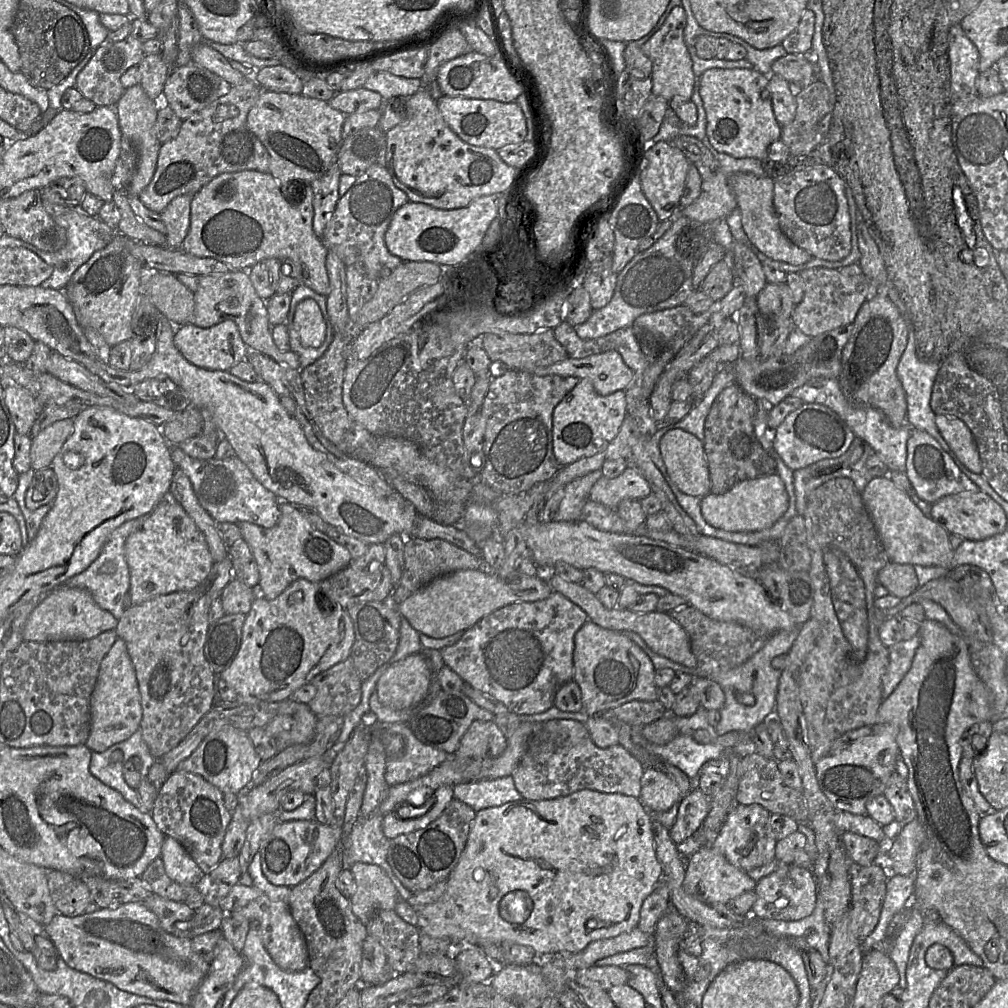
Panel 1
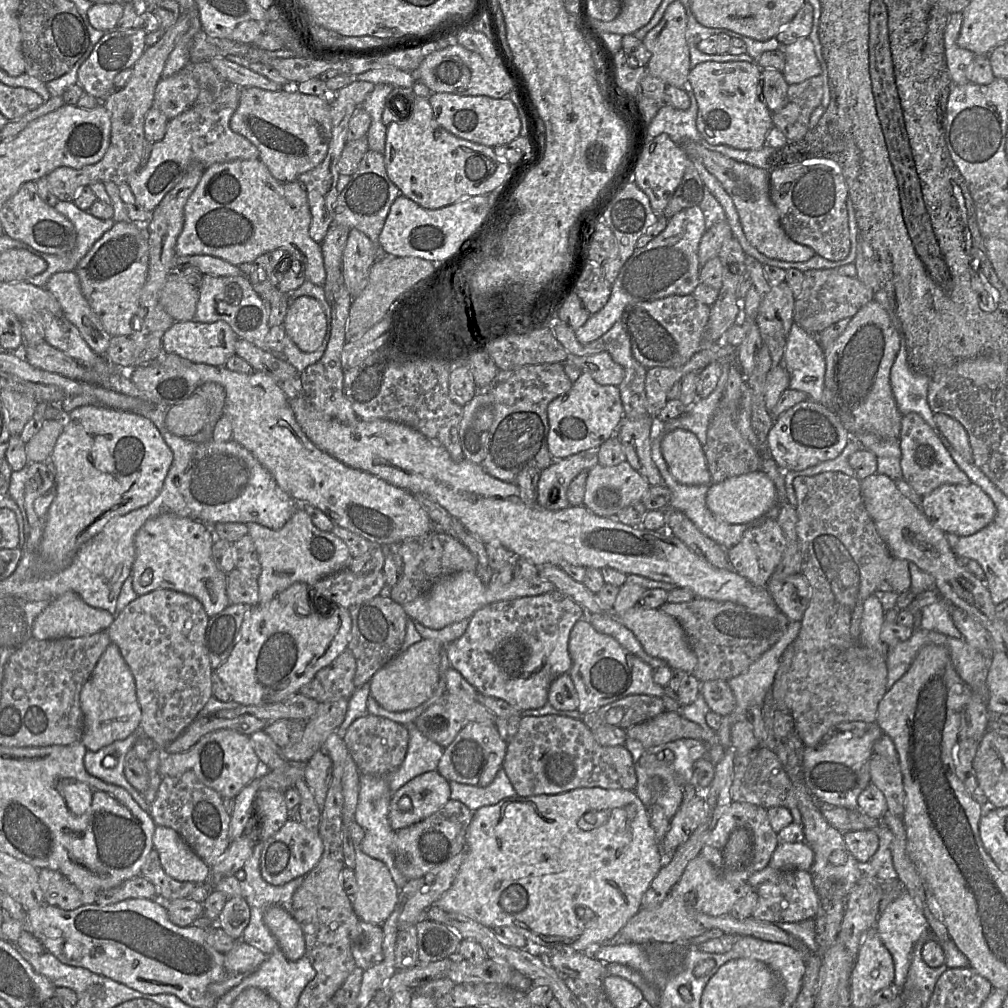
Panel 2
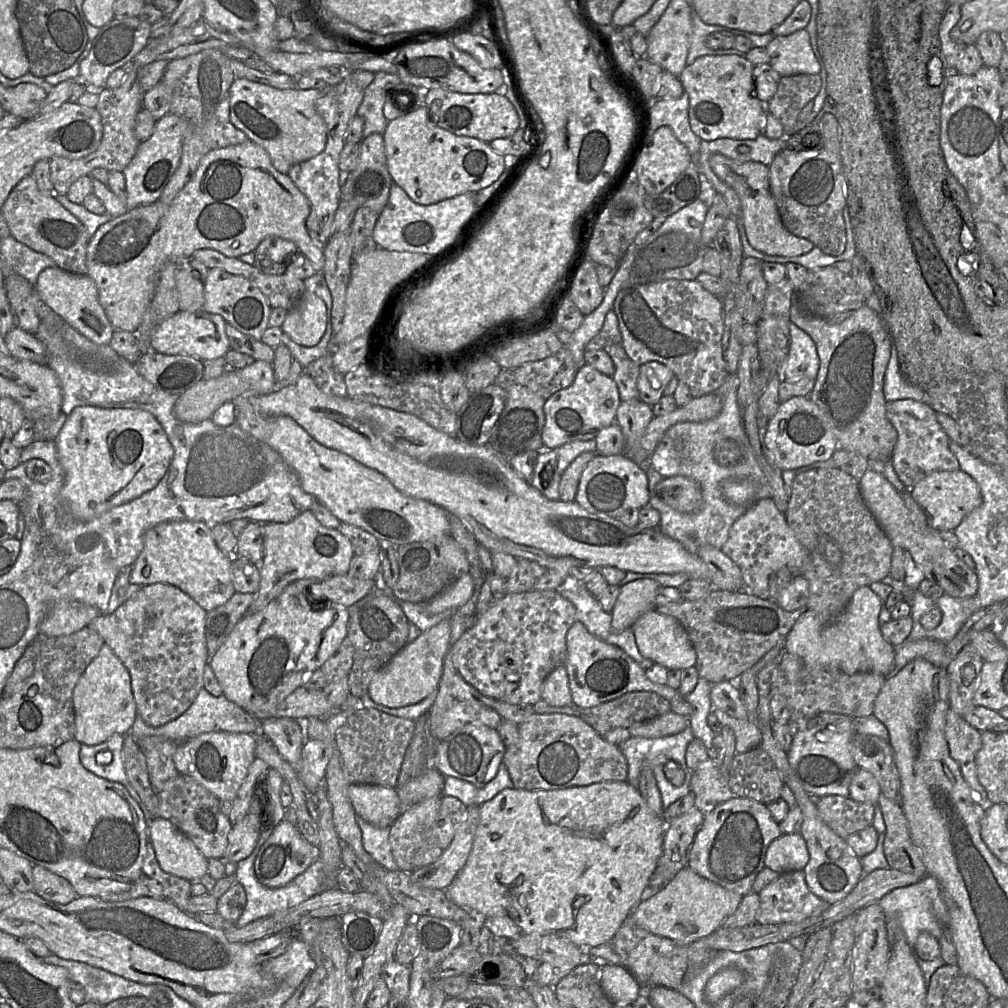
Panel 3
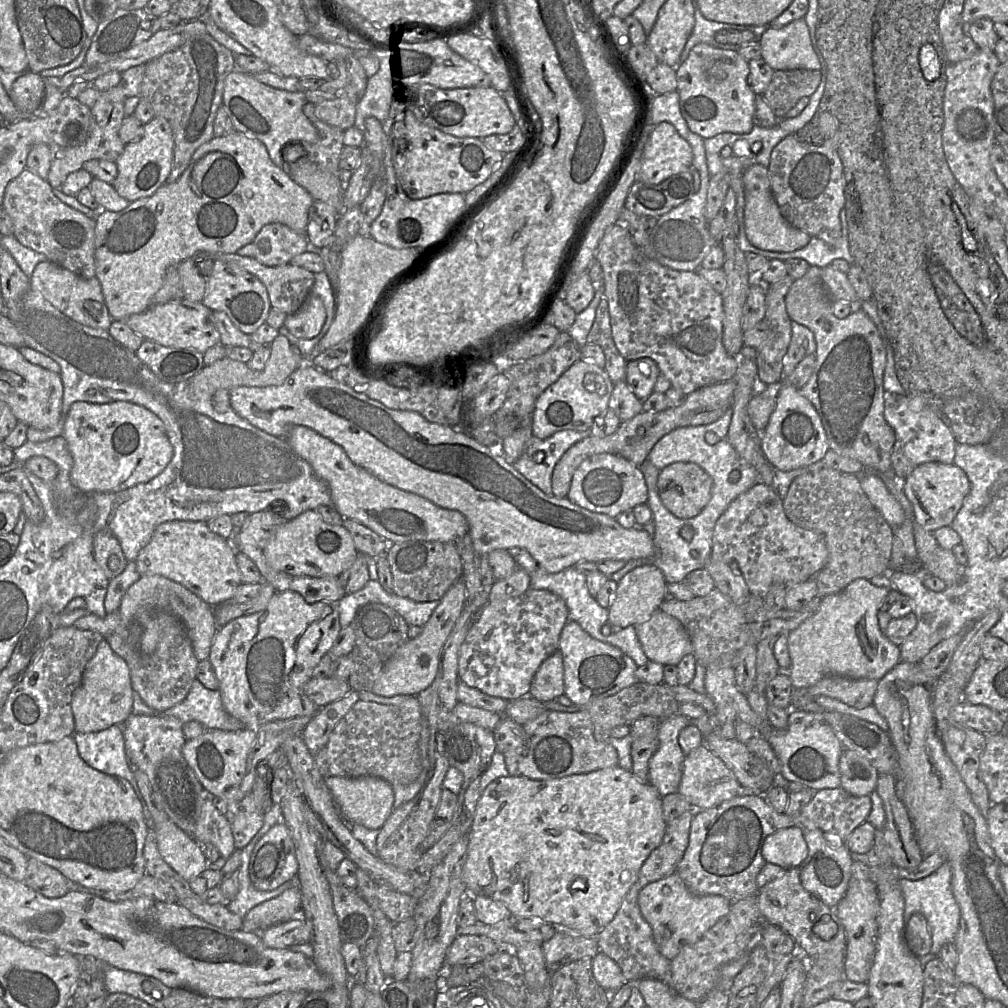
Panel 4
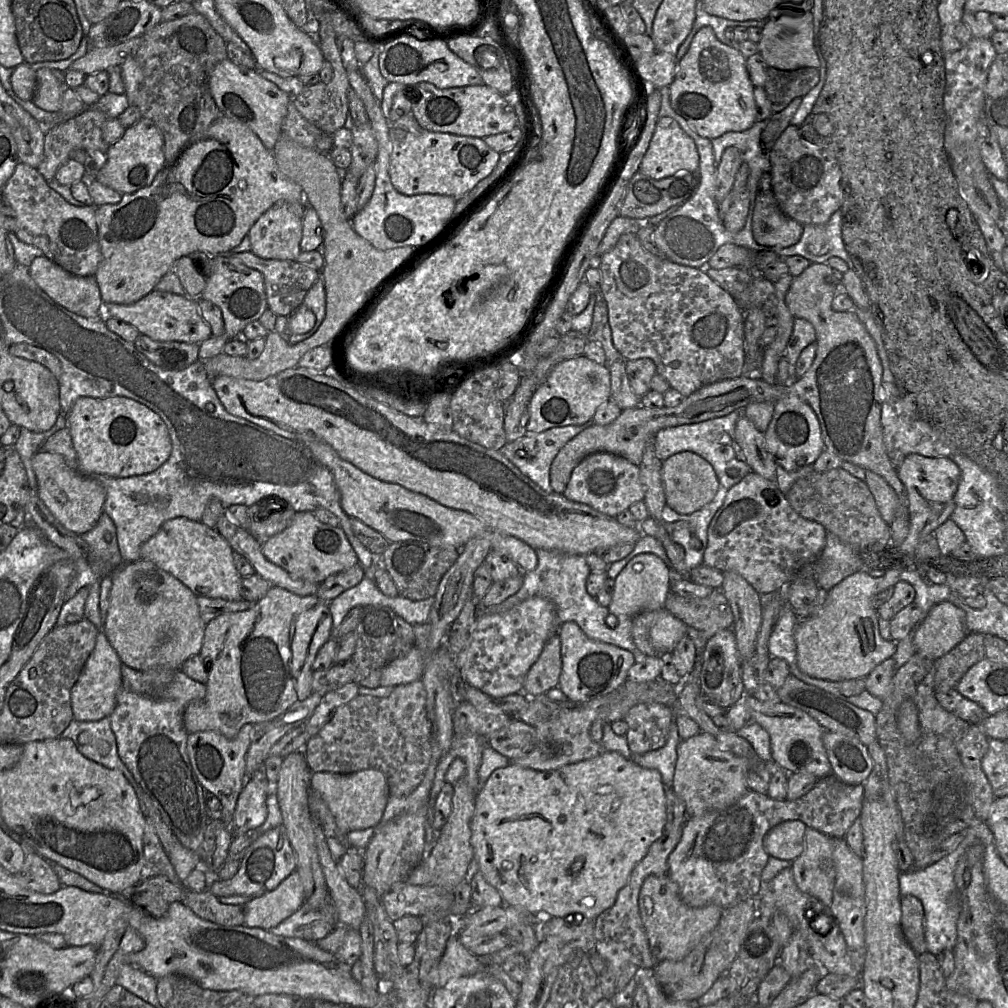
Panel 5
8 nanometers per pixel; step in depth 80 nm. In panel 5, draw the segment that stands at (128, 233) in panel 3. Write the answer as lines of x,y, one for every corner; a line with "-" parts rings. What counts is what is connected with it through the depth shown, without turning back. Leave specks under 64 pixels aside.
222,114
211,124
200,139
185,148
171,167
164,167
155,176
151,185
134,193
122,194
122,198
117,204
104,204
96,208
96,223
98,227
98,238
102,259
98,269
96,270
94,278
99,286
103,303
129,305
139,301
155,289
161,278
170,270
173,270
173,266
176,261
183,256
187,256
198,251
204,252
208,255
229,256
232,254
230,250
240,244
258,218
278,202
307,204
305,202
302,187
279,170
272,151
269,151
264,146
260,138
246,125
232,120

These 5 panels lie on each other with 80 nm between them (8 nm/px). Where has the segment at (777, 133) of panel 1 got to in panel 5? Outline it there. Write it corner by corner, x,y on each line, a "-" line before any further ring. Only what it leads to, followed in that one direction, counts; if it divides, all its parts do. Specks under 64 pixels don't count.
703,26
693,37
687,53
677,62
675,78
668,87
671,106
700,136
712,140
729,131
742,132
756,121
755,86
747,70
746,58
737,48
720,41
712,27

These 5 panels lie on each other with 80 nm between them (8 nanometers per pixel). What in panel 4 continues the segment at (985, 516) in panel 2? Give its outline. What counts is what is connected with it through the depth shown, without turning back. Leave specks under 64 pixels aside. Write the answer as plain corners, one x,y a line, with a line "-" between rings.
927,462
917,466
904,480
903,488
913,508
913,523
931,533
951,525
969,491
968,477
960,467
939,462

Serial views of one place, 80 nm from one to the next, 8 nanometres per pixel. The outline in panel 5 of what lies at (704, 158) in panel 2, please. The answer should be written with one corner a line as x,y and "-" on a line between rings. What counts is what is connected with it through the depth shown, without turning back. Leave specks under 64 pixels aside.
764,173
758,184
752,216
752,233
758,244
789,247
797,244
805,225
787,216
772,188
772,175

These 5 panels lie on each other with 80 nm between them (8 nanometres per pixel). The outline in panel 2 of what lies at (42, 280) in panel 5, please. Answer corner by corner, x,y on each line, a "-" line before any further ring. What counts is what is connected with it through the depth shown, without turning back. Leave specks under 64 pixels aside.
75,271
53,274
45,288
58,300
66,318
76,326
92,351
105,357
111,336
83,296

